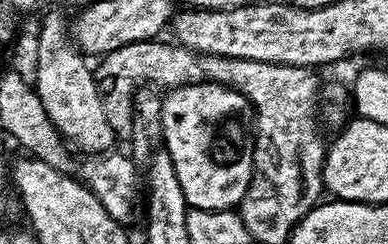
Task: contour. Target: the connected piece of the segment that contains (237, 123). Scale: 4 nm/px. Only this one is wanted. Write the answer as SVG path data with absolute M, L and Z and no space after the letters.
M214 79L196 81L193 83L182 83L177 87L171 88L167 97L161 98L162 102L162 141L164 142L165 152L170 154L172 163L176 167L176 179L180 179L180 191L184 191L184 199L189 208L200 209L234 209L241 206L244 195L248 191L248 183L252 175L254 166L254 131L252 128L252 106L246 94L237 88L231 87L226 83L219 83Z

